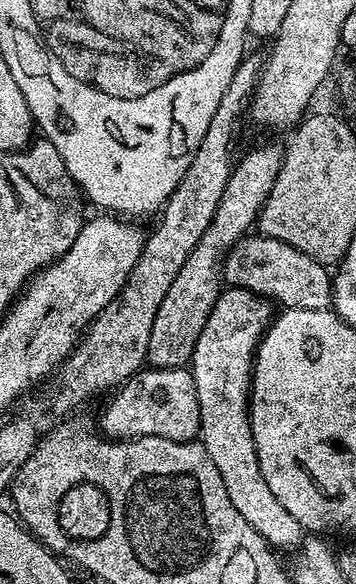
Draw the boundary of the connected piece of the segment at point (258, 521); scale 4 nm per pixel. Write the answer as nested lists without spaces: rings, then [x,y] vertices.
[[[237,286],[221,289],[206,320],[206,328],[202,328],[198,344],[194,344],[190,369],[200,405],[198,438],[222,475],[230,504],[238,508],[246,524],[250,524],[250,528],[254,528],[254,532],[258,532],[269,546],[277,551],[291,551],[304,541],[306,531],[294,516],[290,516],[290,512],[286,512],[286,508],[282,508],[282,504],[278,504],[278,496],[270,492],[270,484],[266,484],[266,476],[262,476],[250,413],[256,347],[273,317],[274,306],[268,298]]]

